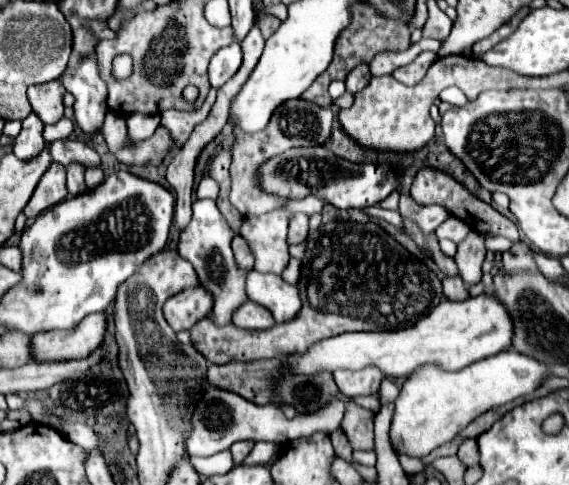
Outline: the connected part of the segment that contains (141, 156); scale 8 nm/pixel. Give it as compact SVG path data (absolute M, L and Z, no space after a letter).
M107 112L101 134L105 136L105 142L109 150L115 154L115 158L127 166L131 164L159 166L161 162L165 162L167 154L175 146L169 130L163 126L159 126L151 138L141 142L131 142L125 132L125 118L113 112Z

